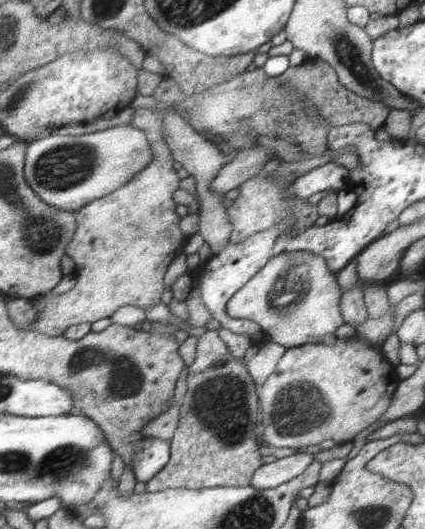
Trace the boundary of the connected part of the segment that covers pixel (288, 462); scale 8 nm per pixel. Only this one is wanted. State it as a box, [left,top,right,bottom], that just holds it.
[252,452,314,490]

